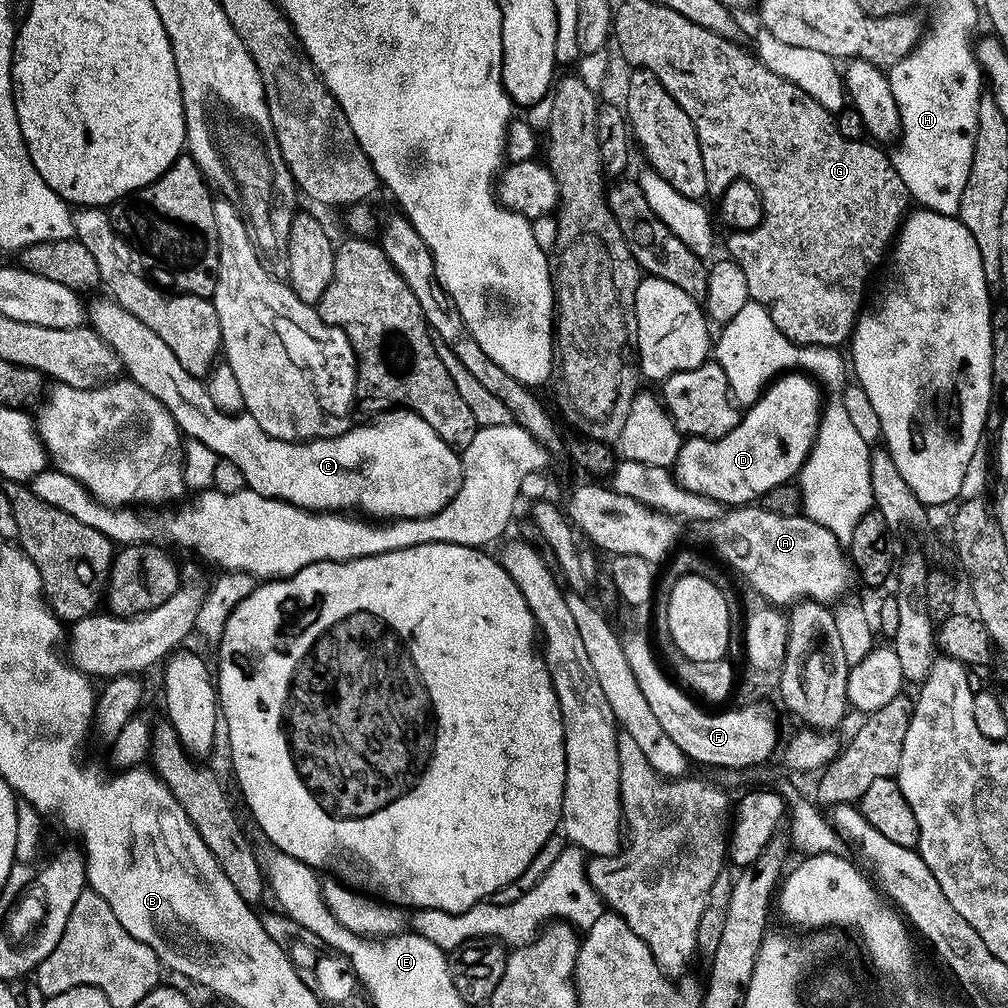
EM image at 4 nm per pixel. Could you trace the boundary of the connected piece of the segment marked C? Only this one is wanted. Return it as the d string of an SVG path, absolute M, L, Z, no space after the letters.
M111 298L103 299L104 300L96 300L93 304L89 303L87 305L86 320L91 327L95 328L97 334L102 338L102 342L106 342L112 347L117 358L120 359L127 379L133 380L138 386L142 386L142 390L146 390L146 394L154 394L154 398L158 398L158 402L162 402L162 404L170 410L170 414L180 428L181 433L183 433L188 440L202 442L202 446L210 446L210 450L214 450L214 454L219 459L234 462L234 466L238 466L238 470L242 470L245 485L251 488L253 492L257 492L263 496L269 496L275 500L285 500L299 508L307 508L309 512L344 512L345 510L355 510L357 513L367 514L372 518L401 520L402 518L422 518L423 516L429 516L438 510L442 510L442 506L449 504L454 498L456 491L460 489L460 484L464 481L464 466L457 449L449 448L445 440L436 433L434 426L430 426L430 422L426 422L418 414L409 412L406 408L398 408L391 414L384 414L379 418L373 419L376 420L373 424L364 424L361 428L359 428L359 426L353 426L349 428L347 432L343 432L341 436L331 436L325 440L297 442L295 440L270 438L270 434L266 434L266 430L262 430L262 426L258 426L258 422L254 422L252 416L247 414L231 416L222 410L218 410L218 406L214 406L214 402L210 398L205 381L201 379L201 377L186 374L186 369L179 364L178 358L174 358L173 352L170 351L170 346L166 346L166 342L162 342L162 338L158 338L158 334L154 334L154 330L150 330L150 326L146 326L146 322L138 322L138 318L134 318L134 314L130 314L130 310L122 310L122 306L118 306L115 300Z

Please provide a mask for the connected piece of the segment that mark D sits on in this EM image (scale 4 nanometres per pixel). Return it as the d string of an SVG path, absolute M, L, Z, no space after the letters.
M792 370L773 379L758 399L741 415L738 426L717 440L694 436L683 441L674 465L676 483L694 494L709 496L722 506L748 506L759 501L768 490L787 484L799 473L816 441L822 411L822 388L813 377Z

